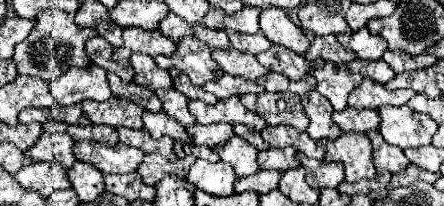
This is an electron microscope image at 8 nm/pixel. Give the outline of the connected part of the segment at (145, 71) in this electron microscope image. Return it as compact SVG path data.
M131 55L131 65L135 69L135 81L137 85L143 85L147 89L169 89L171 87L171 75L167 69L157 67L149 55Z

